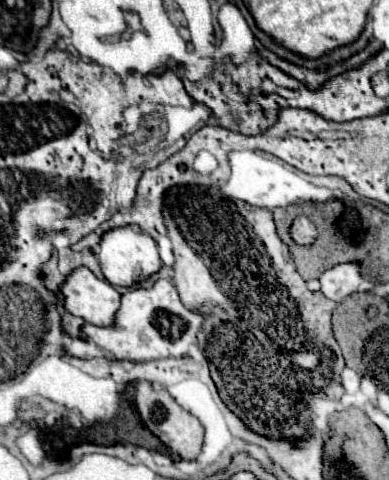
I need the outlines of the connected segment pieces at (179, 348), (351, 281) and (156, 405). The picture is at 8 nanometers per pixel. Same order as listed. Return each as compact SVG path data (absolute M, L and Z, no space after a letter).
M158 278L150 288L132 288L122 294L120 308L114 314L112 326L94 326L84 322L80 328L88 342L110 352L116 360L150 362L158 358L184 356L190 344L196 342L196 332L202 330L206 314L200 310L188 310L168 278Z
M342 262L342 264L336 264L334 268L326 270L320 276L320 284L322 284L320 290L324 292L326 298L340 302L348 294L358 292L360 286L364 284L362 264L360 262Z
M142 380L136 386L134 402L136 402L136 408L140 412L140 418L142 418L144 426L154 436L158 436L174 454L182 456L184 460L194 460L200 454L202 438L204 438L204 426L200 424L200 420L196 416L186 412L166 390L156 390L150 382Z

